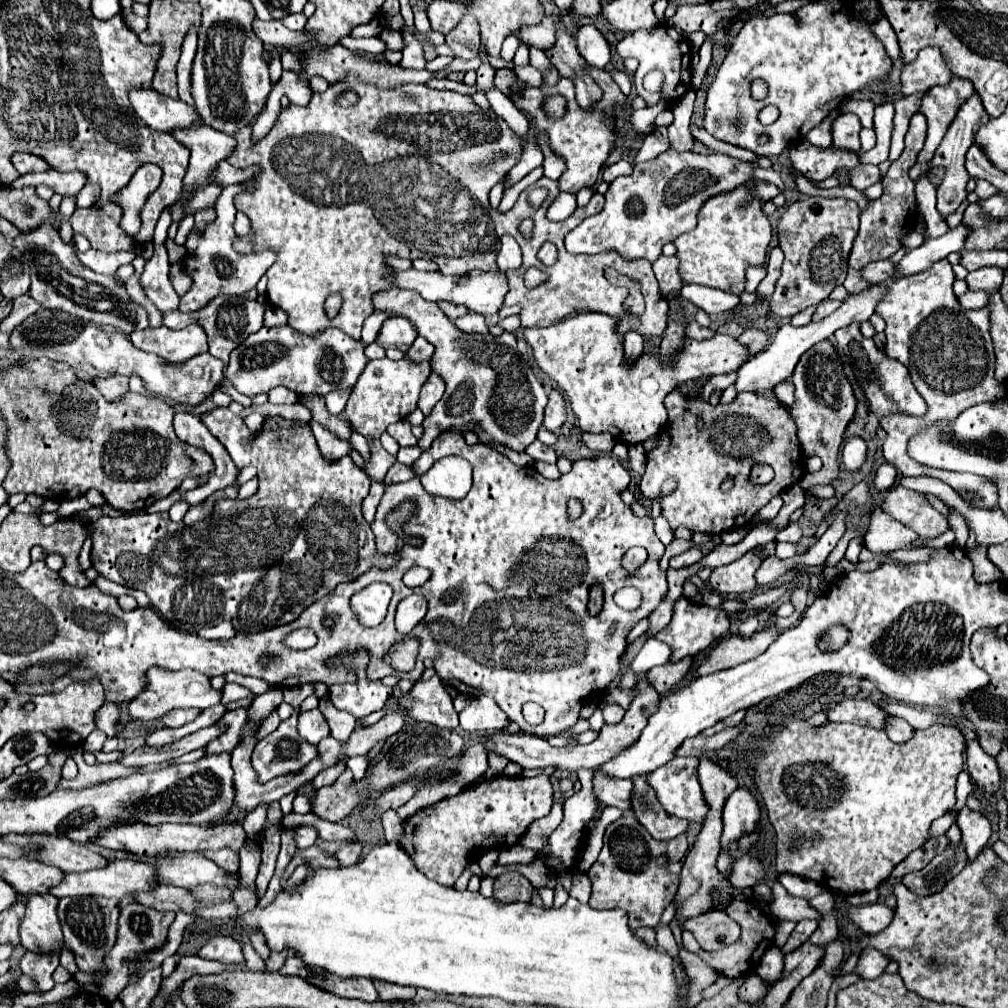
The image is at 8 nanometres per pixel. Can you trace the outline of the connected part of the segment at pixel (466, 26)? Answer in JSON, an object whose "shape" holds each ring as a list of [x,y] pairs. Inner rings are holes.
{"shape":[[[464,14],[456,28],[446,34],[446,44],[456,52],[458,58],[470,60],[478,56],[480,48],[480,26],[472,14]]]}

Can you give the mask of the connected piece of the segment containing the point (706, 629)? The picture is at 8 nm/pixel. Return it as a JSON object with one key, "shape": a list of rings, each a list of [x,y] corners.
{"shape":[[[680,598],[674,608],[674,618],[670,624],[660,632],[660,640],[668,642],[672,646],[672,662],[682,660],[684,656],[694,656],[702,650],[706,650],[712,642],[716,642],[720,636],[728,632],[728,616],[716,608],[704,606],[704,604],[692,604],[686,598]]]}

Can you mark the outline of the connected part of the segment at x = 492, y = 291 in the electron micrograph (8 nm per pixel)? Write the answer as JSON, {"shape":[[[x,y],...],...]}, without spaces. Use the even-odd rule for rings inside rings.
{"shape":[[[396,270],[390,280],[398,286],[398,288],[408,288],[408,290],[416,290],[422,294],[422,298],[426,300],[448,300],[454,304],[462,304],[466,306],[470,312],[478,312],[478,314],[498,314],[498,310],[504,304],[504,296],[508,292],[508,280],[506,274],[502,270],[496,272],[482,272],[482,270],[472,270],[464,276],[444,276],[440,272],[418,272],[418,270]]]}

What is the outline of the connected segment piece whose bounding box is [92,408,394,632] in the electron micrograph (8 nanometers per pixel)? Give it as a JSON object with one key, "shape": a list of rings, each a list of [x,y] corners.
{"shape":[[[216,408],[210,414],[202,414],[200,418],[204,422],[204,426],[224,444],[224,448],[228,450],[228,454],[232,456],[232,460],[236,462],[238,468],[254,464],[258,468],[258,492],[246,500],[230,500],[230,502],[214,502],[214,510],[208,518],[196,522],[194,526],[186,526],[182,520],[180,522],[172,522],[168,512],[156,512],[156,514],[130,514],[130,516],[102,516],[94,522],[94,534],[92,534],[92,566],[98,570],[98,574],[106,576],[112,582],[118,582],[122,586],[128,588],[138,588],[142,592],[146,592],[146,596],[152,600],[154,610],[162,614],[162,618],[176,630],[184,630],[184,632],[198,632],[202,628],[208,626],[216,626],[222,620],[230,620],[234,622],[234,628],[238,632],[260,632],[266,628],[274,628],[278,624],[288,624],[292,620],[296,620],[302,610],[306,610],[310,604],[314,604],[318,598],[330,594],[340,582],[352,582],[356,580],[360,574],[364,574],[372,564],[378,566],[392,566],[394,564],[394,556],[378,556],[376,552],[376,542],[374,542],[374,534],[370,530],[370,524],[364,520],[362,516],[362,500],[368,494],[370,488],[370,480],[366,480],[366,474],[352,462],[350,456],[340,458],[338,462],[328,462],[322,458],[314,434],[310,430],[310,424],[306,422],[296,422],[296,420],[286,420],[280,416],[266,416],[264,426],[260,432],[250,432],[244,424],[242,418],[238,418],[236,414],[232,414],[228,408]]]}

